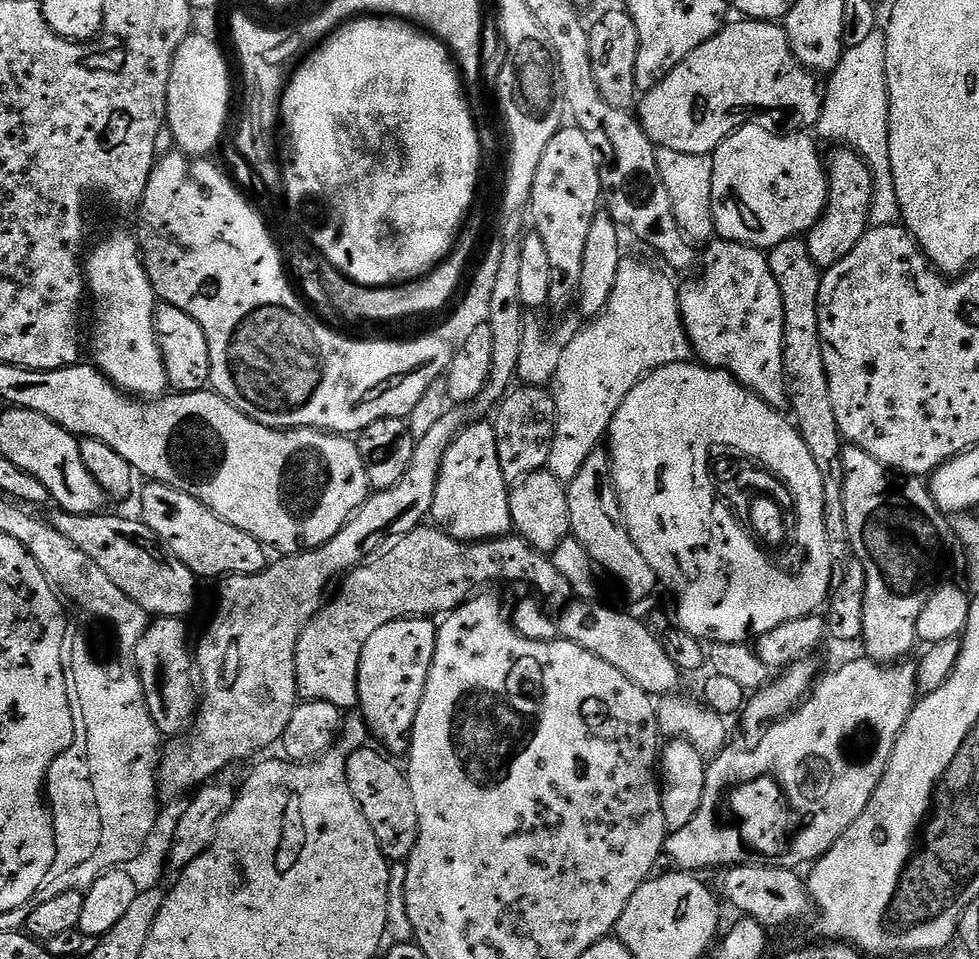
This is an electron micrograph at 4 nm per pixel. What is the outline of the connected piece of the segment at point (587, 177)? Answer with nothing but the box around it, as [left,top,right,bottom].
[530,126,602,286]

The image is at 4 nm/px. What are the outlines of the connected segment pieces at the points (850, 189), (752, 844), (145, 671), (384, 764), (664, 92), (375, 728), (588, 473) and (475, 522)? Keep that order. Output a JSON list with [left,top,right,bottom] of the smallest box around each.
[[806,147,872,268],[666,658,918,873],[136,616,198,738],[342,747,418,862],[638,18,822,157],[358,616,437,753],[566,450,658,599],[431,422,513,540]]

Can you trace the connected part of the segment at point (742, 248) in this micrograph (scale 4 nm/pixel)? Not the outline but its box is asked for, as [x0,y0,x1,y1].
[679,239,789,410]

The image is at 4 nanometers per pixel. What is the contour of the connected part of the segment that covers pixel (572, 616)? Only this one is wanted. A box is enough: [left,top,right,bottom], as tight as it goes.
[558,599,682,698]

